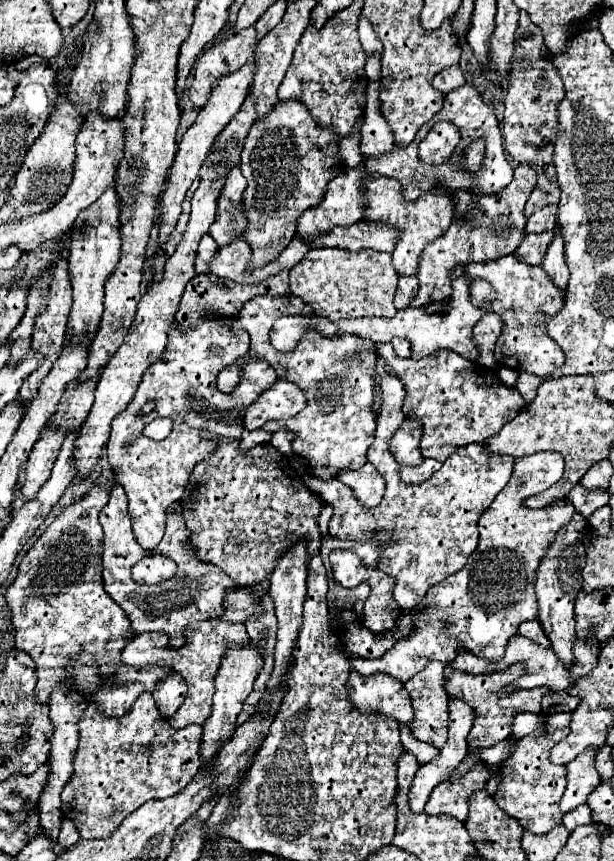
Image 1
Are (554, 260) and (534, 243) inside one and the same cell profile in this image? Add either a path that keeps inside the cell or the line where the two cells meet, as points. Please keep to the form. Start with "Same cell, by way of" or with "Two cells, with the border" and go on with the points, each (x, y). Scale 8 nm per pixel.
Two cells, with the border (542, 265), (544, 256), (546, 255), (546, 250), (548, 249), (550, 242), (552, 242), (552, 240), (554, 239), (554, 231)

